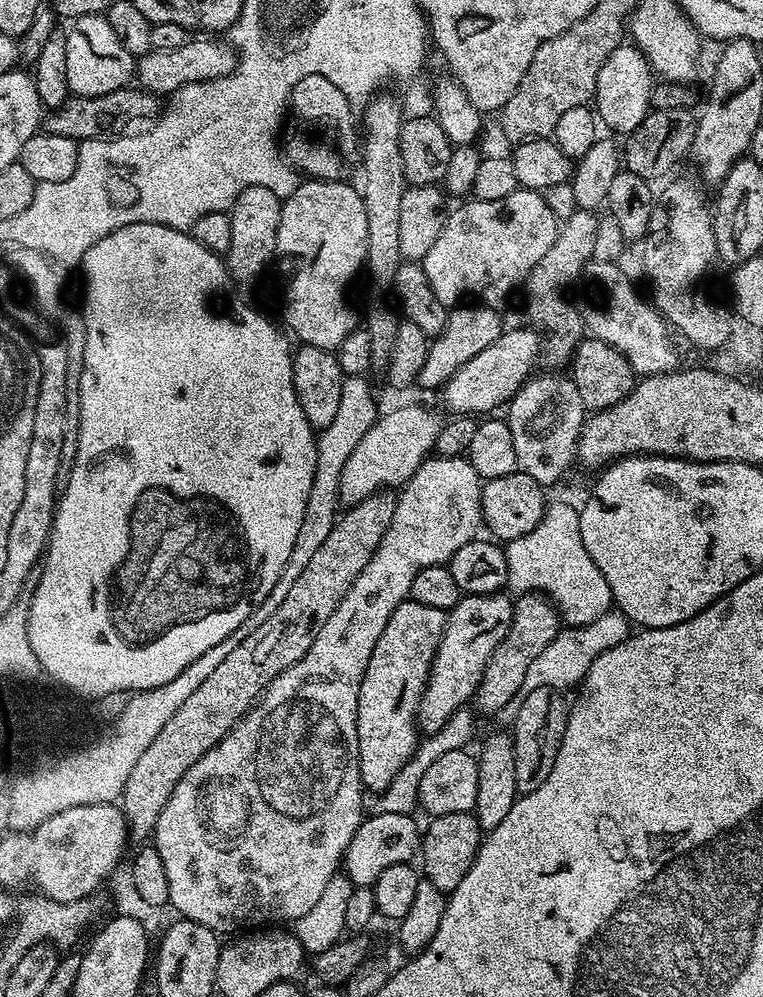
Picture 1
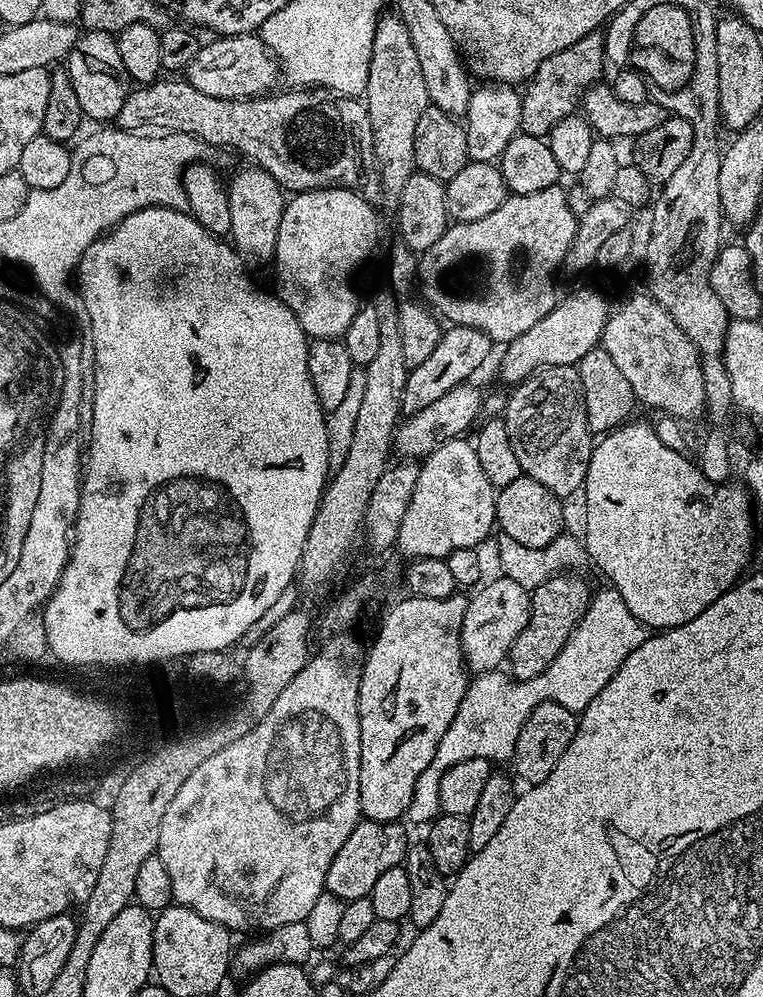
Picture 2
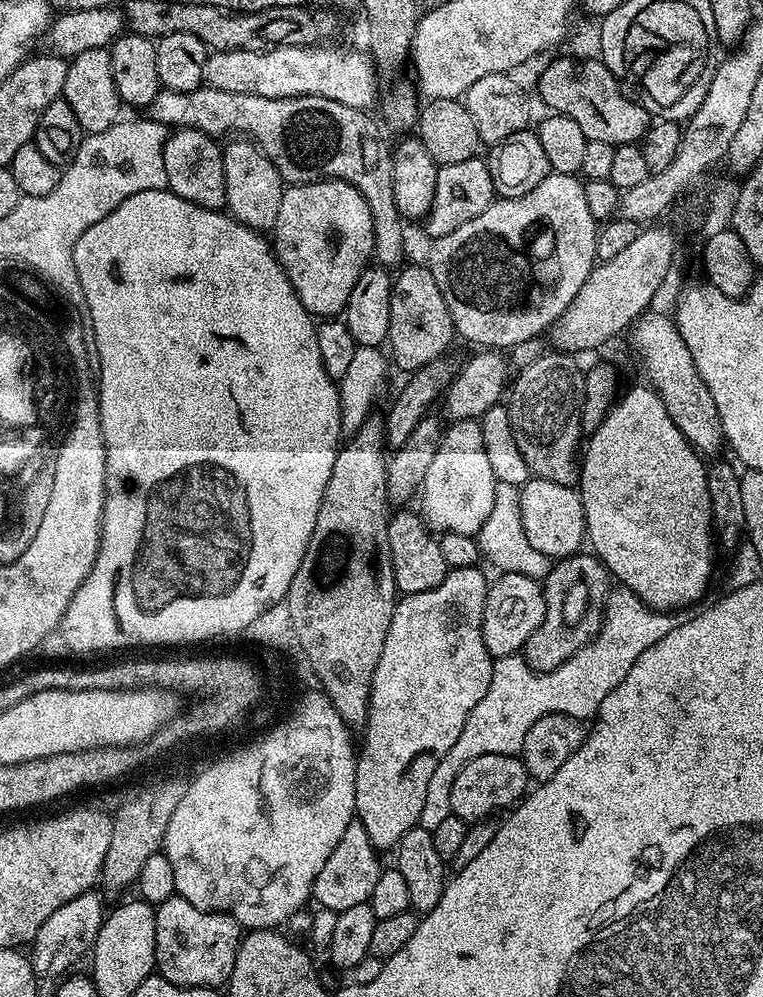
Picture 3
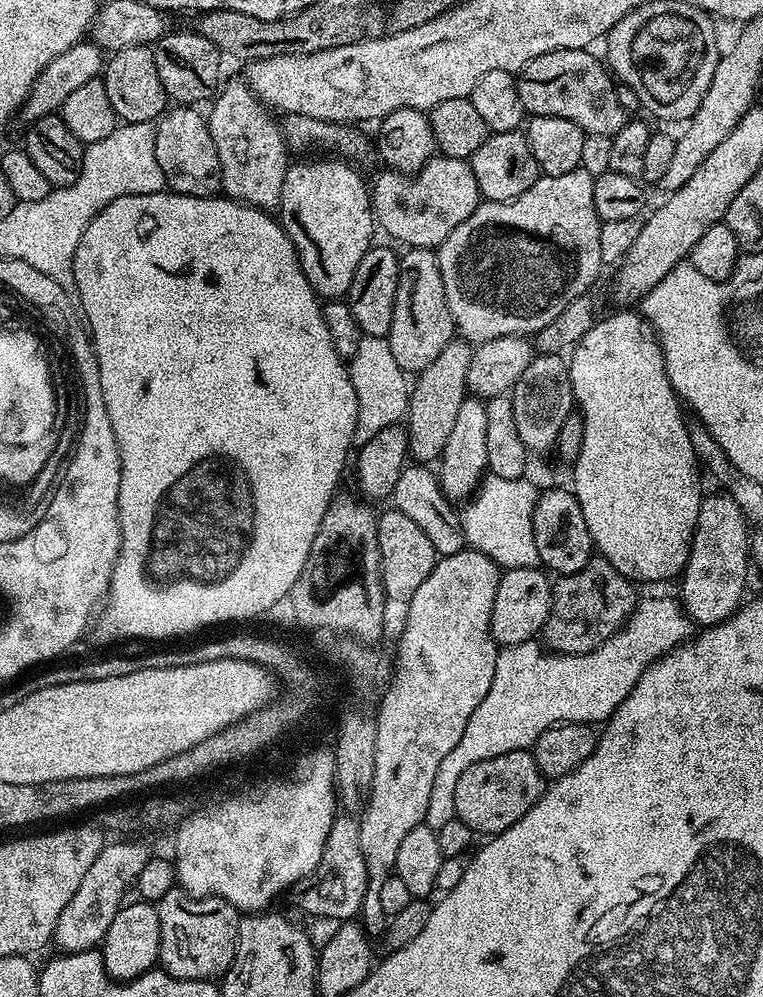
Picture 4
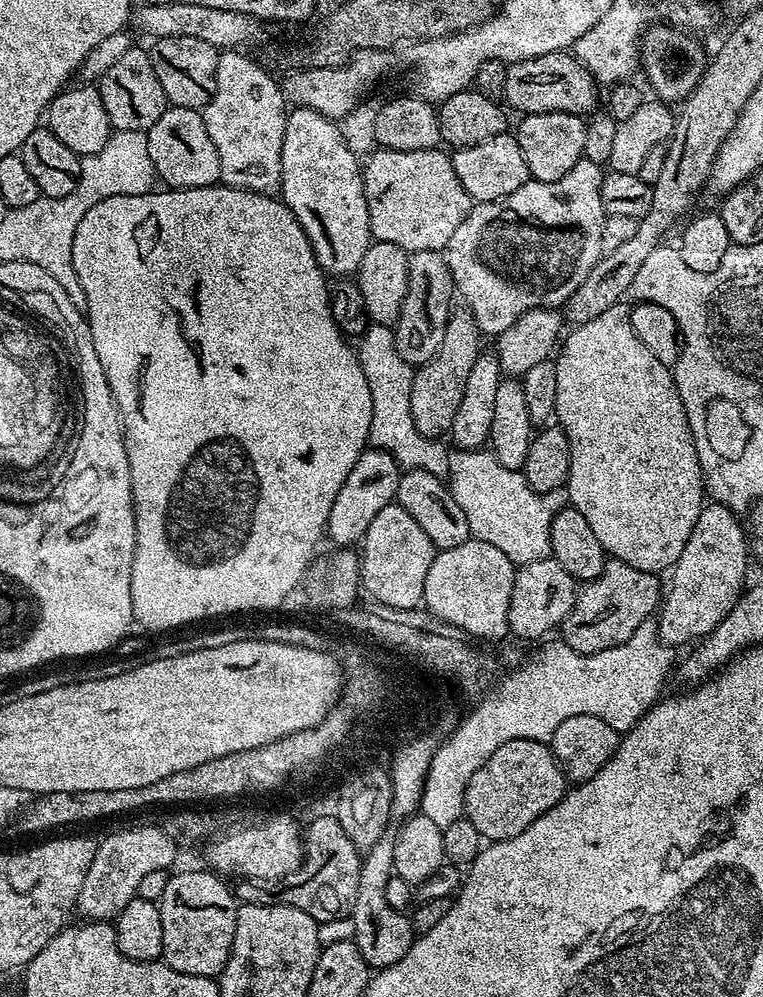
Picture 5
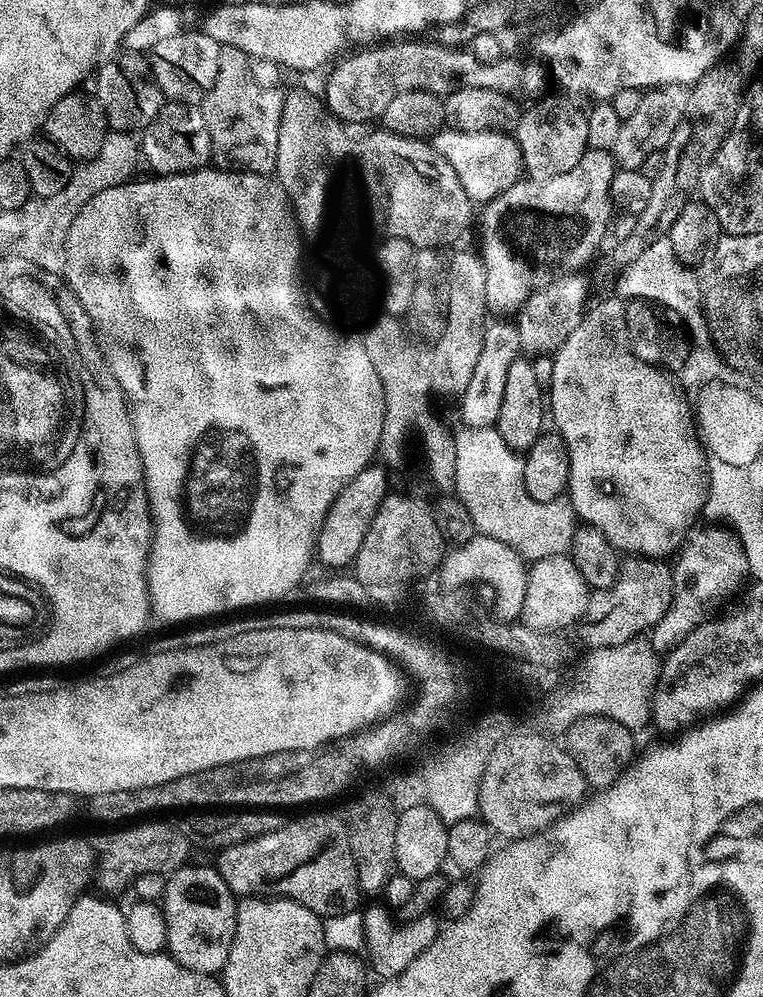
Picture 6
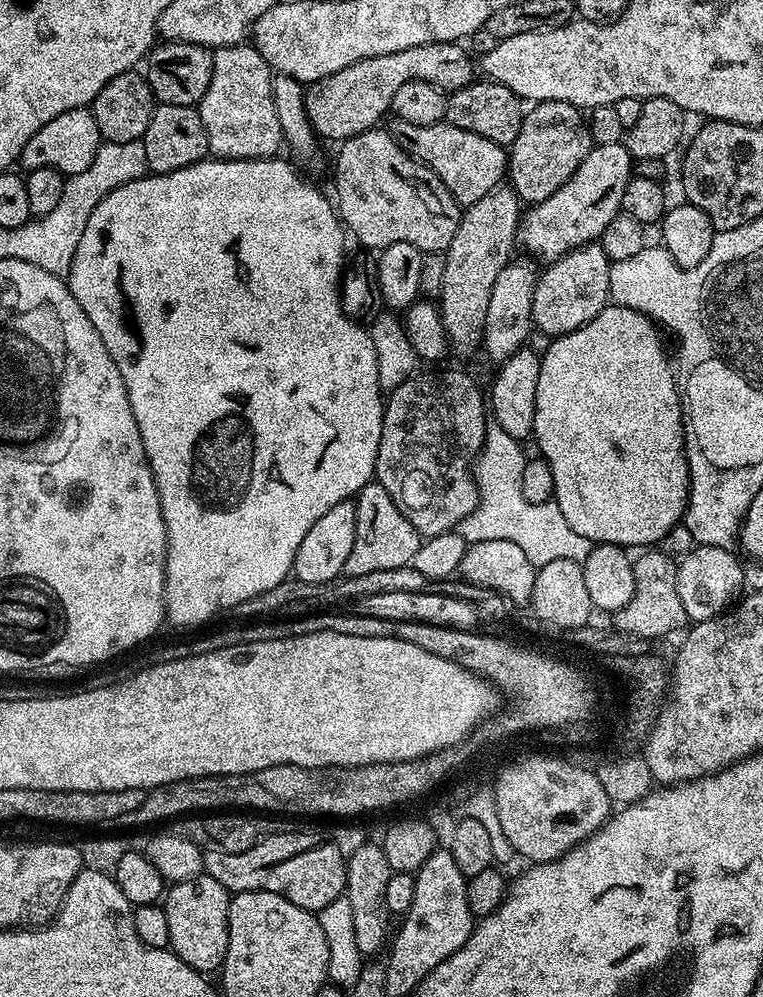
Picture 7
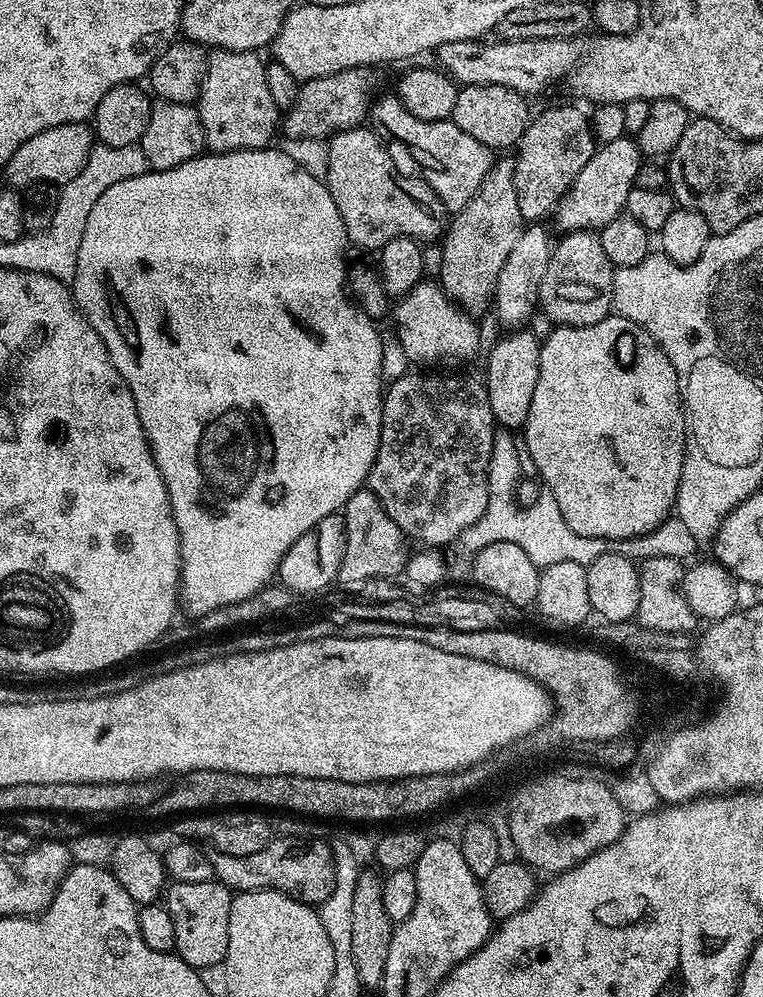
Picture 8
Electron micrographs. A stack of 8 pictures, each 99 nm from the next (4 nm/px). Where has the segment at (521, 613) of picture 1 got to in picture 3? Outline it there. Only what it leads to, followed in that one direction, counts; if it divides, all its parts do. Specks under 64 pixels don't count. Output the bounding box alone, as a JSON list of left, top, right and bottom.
[522,554,610,673]

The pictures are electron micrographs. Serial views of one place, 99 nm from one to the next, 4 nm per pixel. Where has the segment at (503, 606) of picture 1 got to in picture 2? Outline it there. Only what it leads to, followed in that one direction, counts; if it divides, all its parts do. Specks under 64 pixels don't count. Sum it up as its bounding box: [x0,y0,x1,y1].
[460,574,532,674]

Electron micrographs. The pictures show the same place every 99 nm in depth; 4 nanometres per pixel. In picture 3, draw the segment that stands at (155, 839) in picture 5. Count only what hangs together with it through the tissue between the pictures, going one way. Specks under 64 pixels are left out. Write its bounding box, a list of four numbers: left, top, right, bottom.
[30,890,106,981]

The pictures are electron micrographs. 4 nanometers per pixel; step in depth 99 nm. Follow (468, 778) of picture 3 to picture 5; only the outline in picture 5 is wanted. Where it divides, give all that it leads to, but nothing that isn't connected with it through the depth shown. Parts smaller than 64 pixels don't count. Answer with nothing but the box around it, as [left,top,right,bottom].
[464,738,566,841]

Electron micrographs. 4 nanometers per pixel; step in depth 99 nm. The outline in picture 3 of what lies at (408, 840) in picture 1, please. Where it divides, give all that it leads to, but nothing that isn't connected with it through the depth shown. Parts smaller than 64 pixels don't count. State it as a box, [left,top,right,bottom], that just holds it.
[312,819,382,912]

